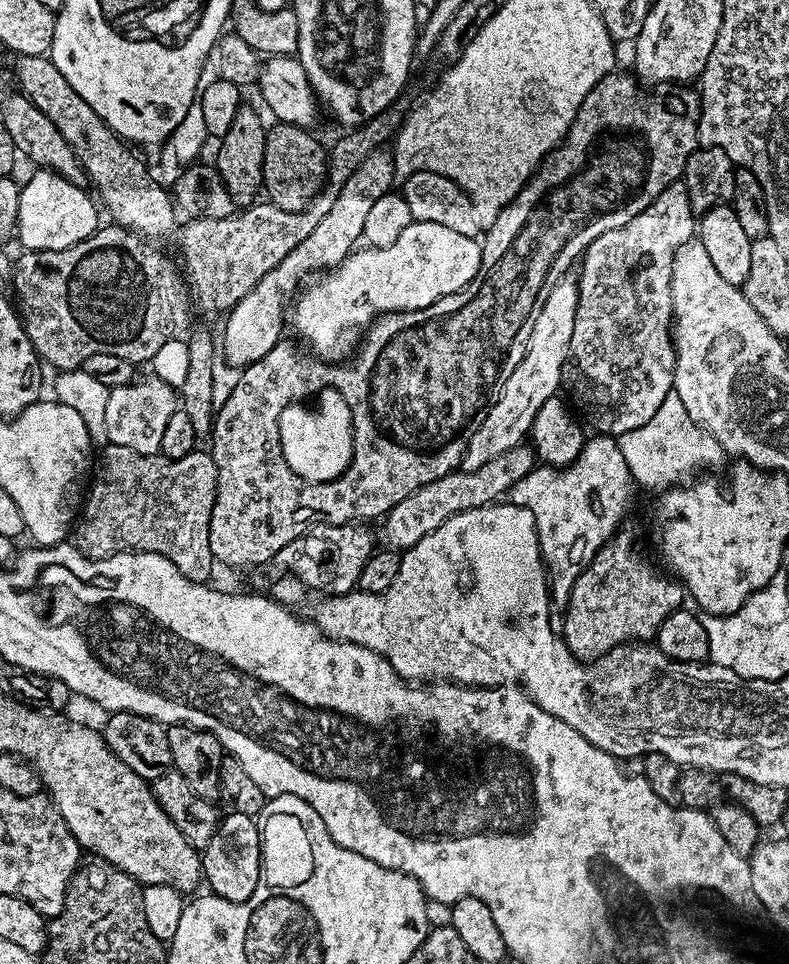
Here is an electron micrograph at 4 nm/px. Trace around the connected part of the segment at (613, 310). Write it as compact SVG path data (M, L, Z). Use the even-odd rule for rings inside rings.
M682 182L666 186L642 214L634 214L626 226L598 234L579 261L578 310L574 334L570 334L566 388L572 391L571 403L592 419L595 431L619 438L627 431L644 426L658 411L666 396L674 390L676 346L672 314L672 267L676 251L693 239L698 228Z

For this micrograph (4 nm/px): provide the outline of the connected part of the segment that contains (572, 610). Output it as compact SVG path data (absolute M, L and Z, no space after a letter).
M617 530L612 535L611 540L607 540L602 547L596 552L596 556L586 567L584 572L578 574L578 578L574 582L574 586L570 590L570 594L566 597L566 604L568 609L564 612L564 628L562 627L562 635L570 651L576 655L576 657L585 662L599 661L601 656L605 656L610 648L617 648L619 644L627 644L629 642L648 642L655 637L658 626L662 626L662 622L666 622L666 618L671 612L676 612L680 608L685 607L686 604L686 589L679 579L673 578L671 575L663 576L638 549L635 548L636 536L632 532L624 532L625 530Z

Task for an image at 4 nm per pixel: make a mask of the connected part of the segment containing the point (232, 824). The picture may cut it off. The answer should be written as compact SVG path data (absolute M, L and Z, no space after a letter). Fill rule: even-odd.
M229 811L227 815L221 819L210 842L202 850L200 858L202 880L205 885L208 883L212 887L209 888L211 895L221 896L230 902L246 902L246 898L250 898L250 894L254 894L260 877L260 826L253 817L246 814Z

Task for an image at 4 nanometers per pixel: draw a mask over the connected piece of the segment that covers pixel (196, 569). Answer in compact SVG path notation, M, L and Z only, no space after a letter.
M106 443L103 445L102 451L104 451L104 453L101 454L100 460L98 456L98 463L95 465L94 468L94 475L91 477L90 487L87 489L86 495L82 501L82 511L79 513L78 523L75 525L74 528L74 543L76 547L79 548L81 552L93 558L98 556L111 556L112 553L114 552L123 552L125 550L131 550L133 552L154 552L156 554L162 554L166 558L170 558L170 560L174 562L176 566L178 566L178 570L182 570L182 574L186 574L186 576L191 580L198 580L201 582L211 581L210 578L212 576L212 564L214 565L214 557L212 555L212 551L210 550L210 514L214 510L214 498L216 497L216 487L218 486L218 470L216 469L216 467L214 466L214 462L212 461L211 451L204 450L203 452L203 450L197 450L195 452L191 452L190 454L186 454L182 458L174 458L173 460L171 460L169 456L161 456L159 454L154 456L147 456L146 454L140 454L138 450L132 450L130 446L120 446L118 444Z

